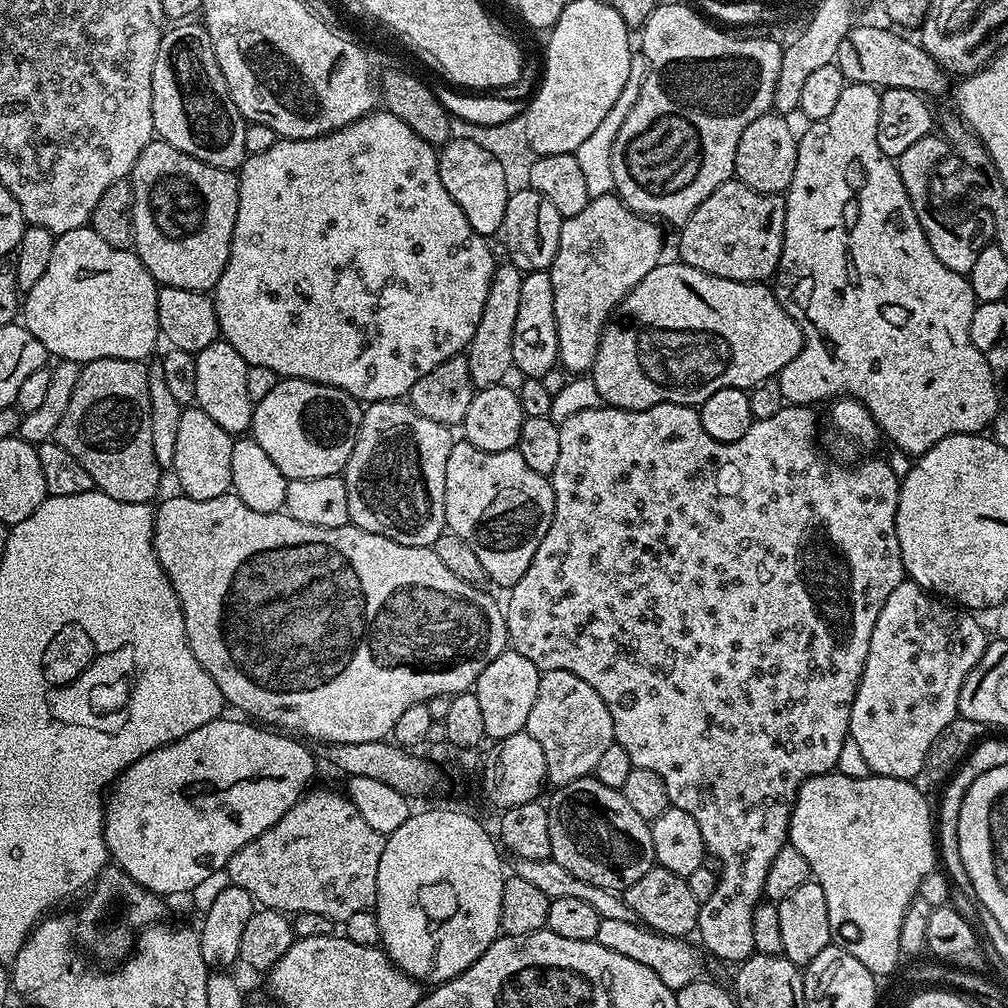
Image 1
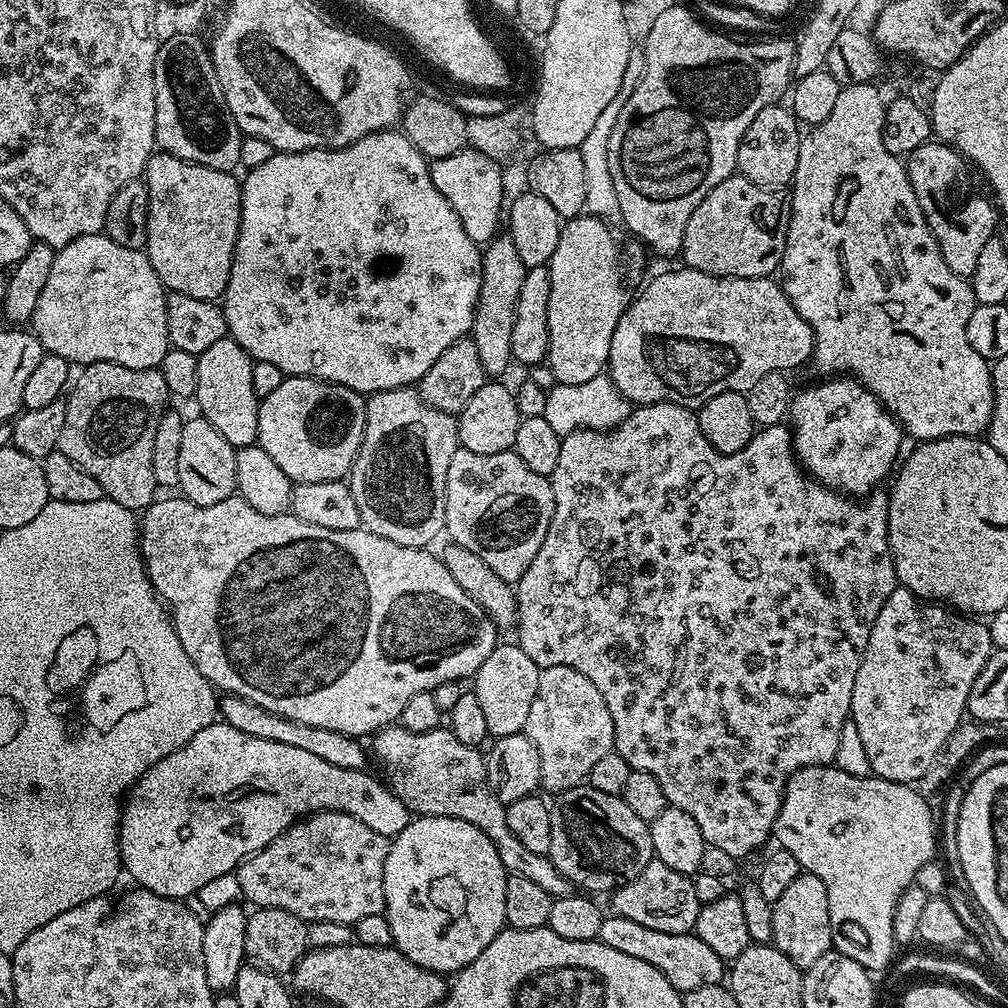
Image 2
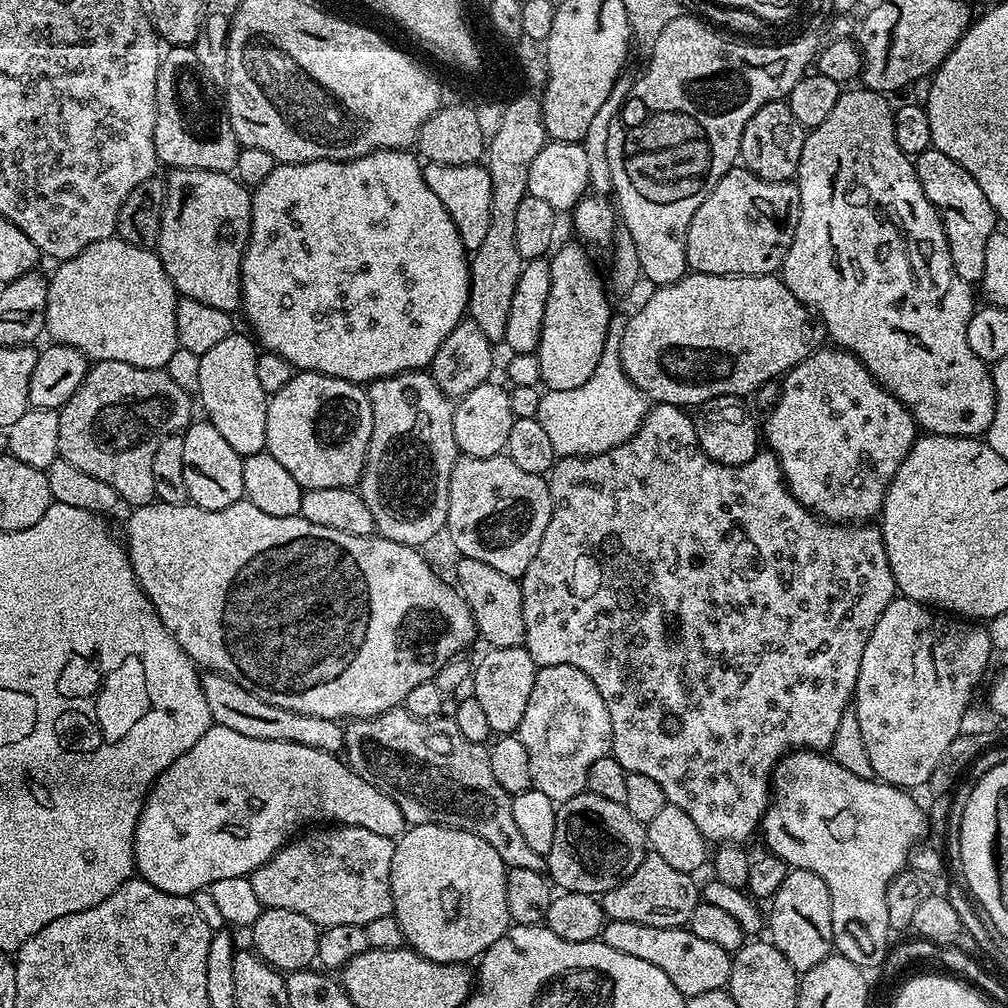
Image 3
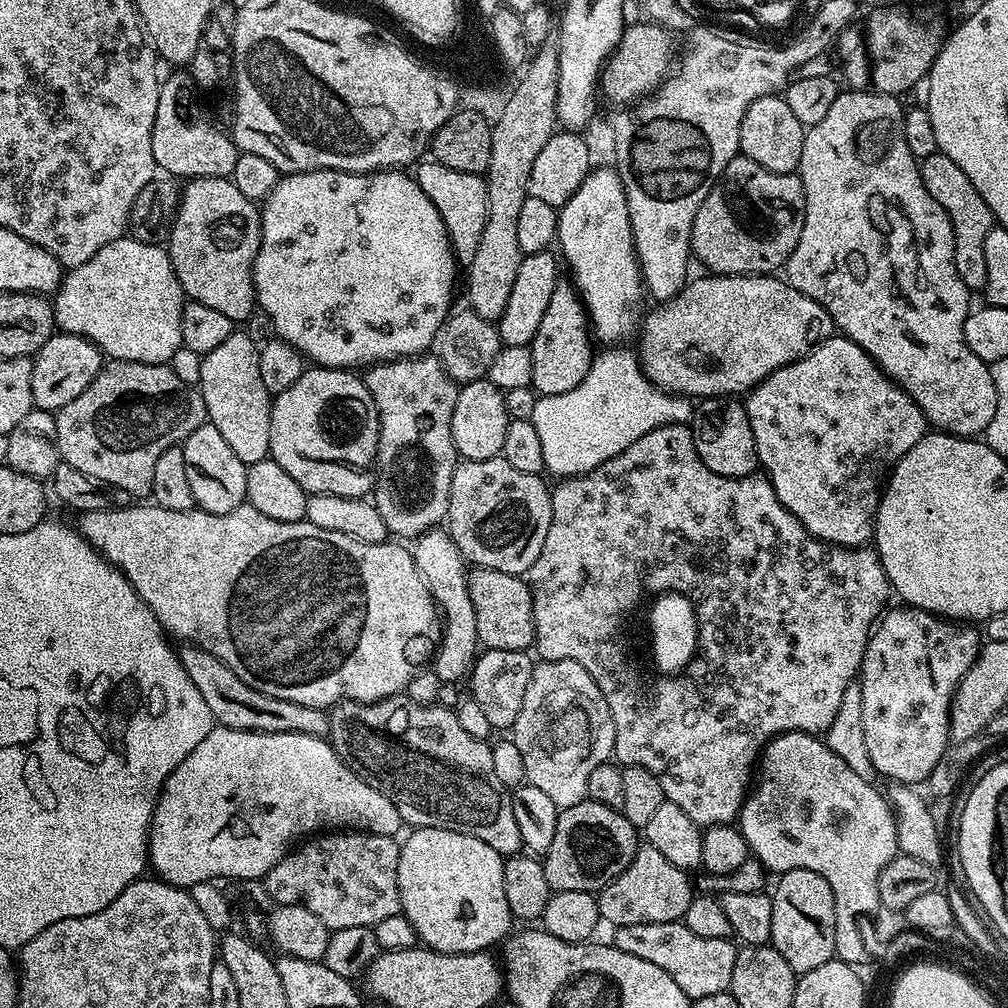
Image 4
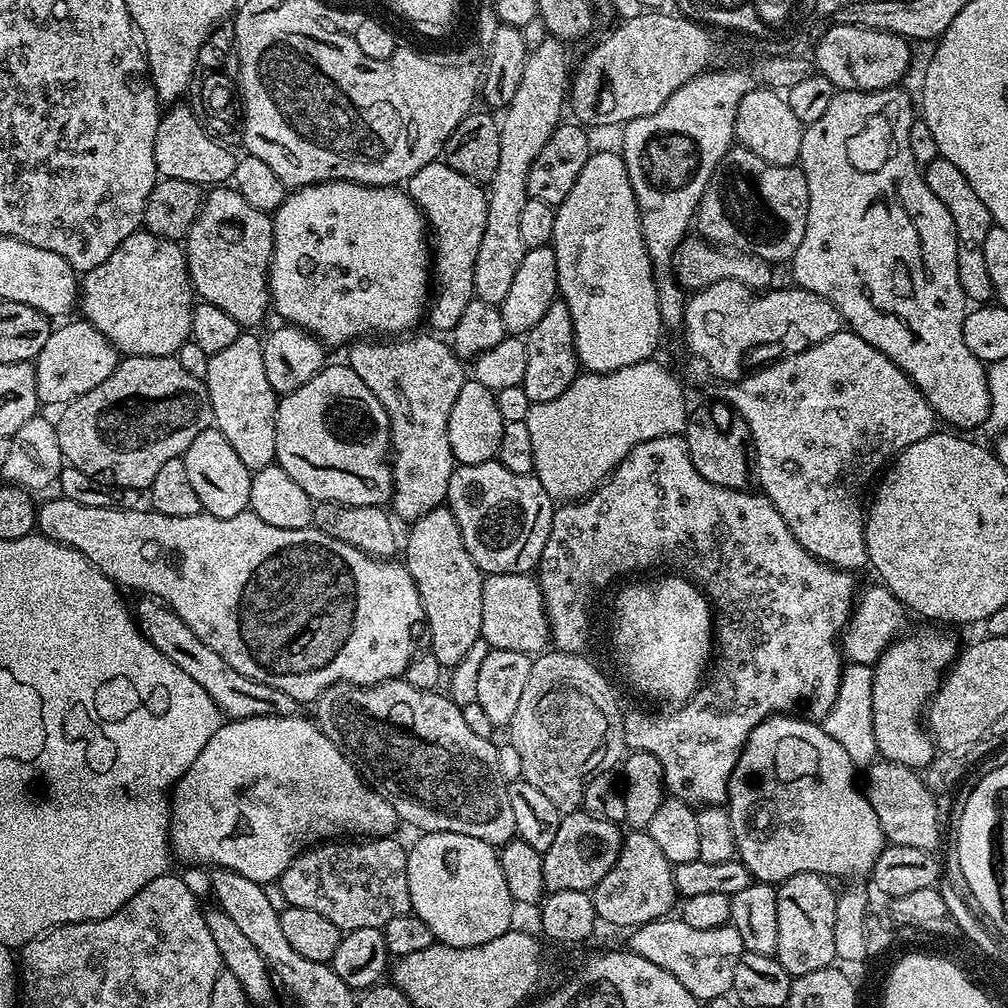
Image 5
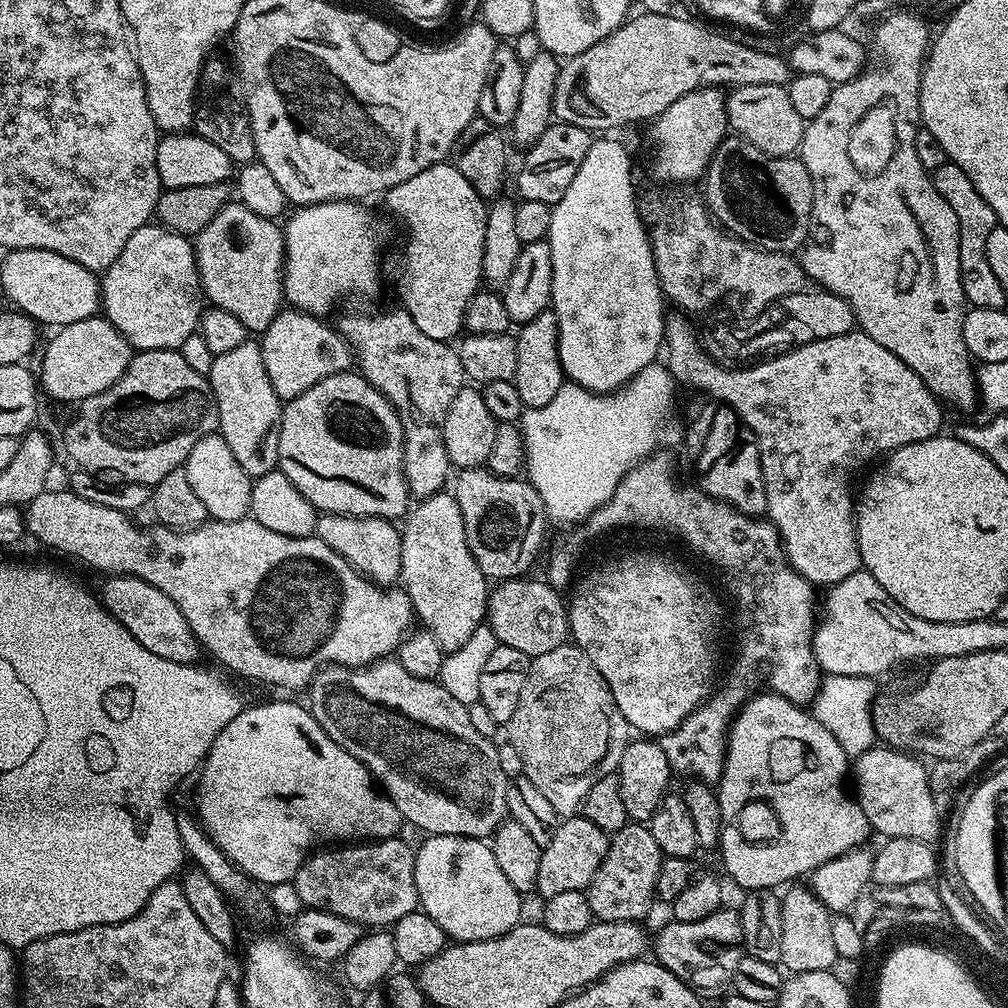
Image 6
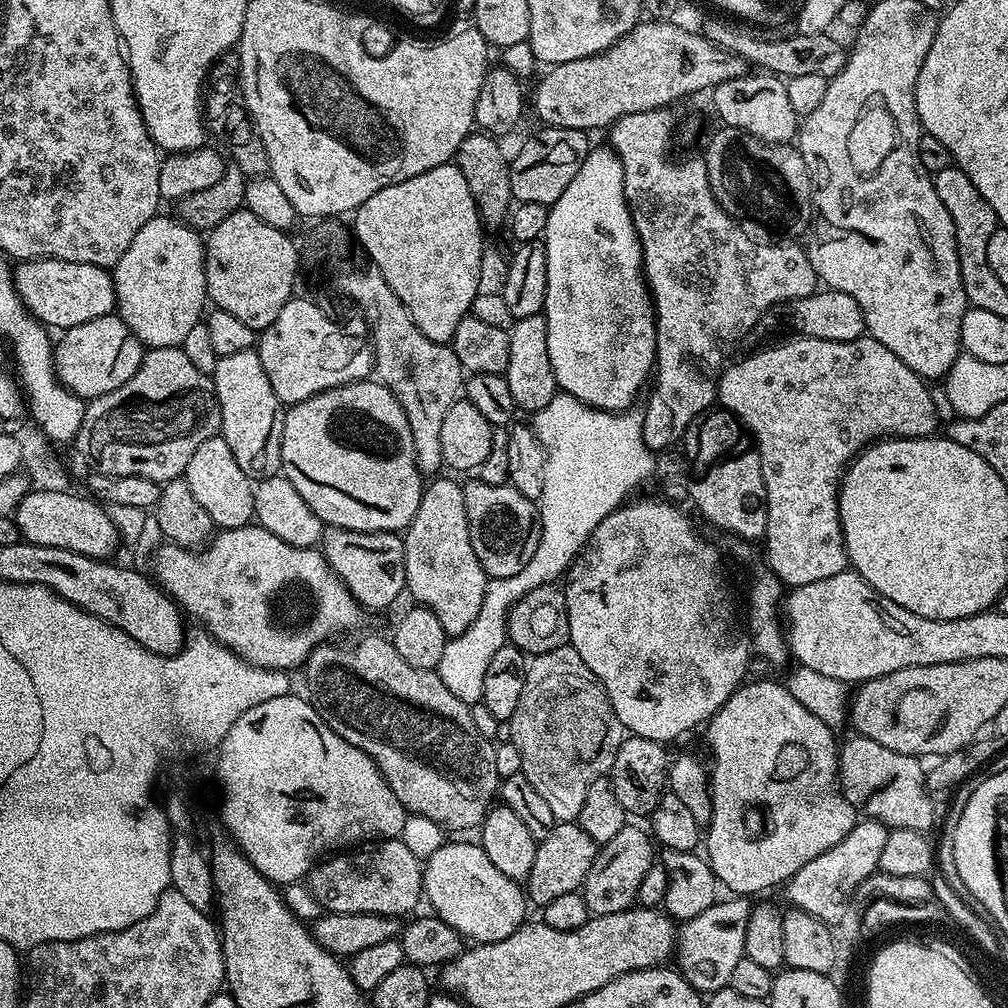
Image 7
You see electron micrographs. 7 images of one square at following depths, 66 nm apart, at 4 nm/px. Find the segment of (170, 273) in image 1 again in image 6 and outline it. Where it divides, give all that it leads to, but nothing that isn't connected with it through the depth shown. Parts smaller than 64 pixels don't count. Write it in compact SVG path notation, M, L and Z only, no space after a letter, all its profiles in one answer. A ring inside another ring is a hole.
M229 202L225 204L222 210L218 210L218 214L214 214L214 218L210 218L210 226L203 228L194 238L194 247L196 250L196 265L198 266L198 274L200 275L200 286L203 295L206 297L207 303L214 308L227 310L229 314L234 314L234 318L238 318L238 322L242 322L242 326L246 326L249 333L264 334L267 333L270 322L274 322L274 318L282 310L284 299L284 233L281 225L275 220L267 220L258 214L254 214L254 210L246 210L246 206L239 202Z

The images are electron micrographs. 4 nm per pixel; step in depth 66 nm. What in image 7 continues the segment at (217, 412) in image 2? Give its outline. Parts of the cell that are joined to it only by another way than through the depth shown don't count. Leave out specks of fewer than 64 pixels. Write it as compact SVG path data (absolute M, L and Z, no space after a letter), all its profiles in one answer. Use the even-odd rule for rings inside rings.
M242 350L242 354L221 356L211 378L220 403L219 435L224 437L226 446L230 446L238 466L242 466L253 482L277 475L281 471L282 426L286 408L278 394L274 394L274 386L270 386L266 370L262 370L259 351Z

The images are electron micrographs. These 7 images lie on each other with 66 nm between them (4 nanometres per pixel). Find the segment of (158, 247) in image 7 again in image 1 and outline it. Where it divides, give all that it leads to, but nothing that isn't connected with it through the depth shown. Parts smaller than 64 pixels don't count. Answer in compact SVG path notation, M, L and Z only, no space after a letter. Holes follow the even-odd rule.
M90 226L66 230L56 236L54 254L42 278L27 289L22 300L22 323L42 342L49 357L69 360L78 365L89 364L98 358L126 358L147 361L156 343L161 343L158 322L158 287L155 278L135 254L126 248L115 248Z

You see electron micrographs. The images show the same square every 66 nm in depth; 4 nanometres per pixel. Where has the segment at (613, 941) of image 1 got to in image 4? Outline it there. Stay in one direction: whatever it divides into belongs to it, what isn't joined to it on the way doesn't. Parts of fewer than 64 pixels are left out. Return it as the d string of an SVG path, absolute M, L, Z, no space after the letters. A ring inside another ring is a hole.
M642 922L616 928L614 934L614 947L626 954L634 954L634 958L654 962L658 970L666 970L666 974L678 982L678 987L691 1001L729 991L732 987L734 958L738 948L731 939L701 938L682 922Z

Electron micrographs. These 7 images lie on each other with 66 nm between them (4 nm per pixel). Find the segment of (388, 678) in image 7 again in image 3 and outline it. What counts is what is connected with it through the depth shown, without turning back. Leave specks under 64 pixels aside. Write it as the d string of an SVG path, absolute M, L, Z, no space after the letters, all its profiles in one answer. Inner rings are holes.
M401 706L377 716L367 716L365 720L347 721L342 728L342 752L346 763L363 780L370 782L370 786L382 790L382 794L398 802L398 810L402 810L405 825L441 824L478 834L478 838L486 838L486 842L490 842L490 846L498 850L498 858L502 858L505 869L544 872L545 857L539 856L534 850L530 850L530 846L526 846L526 838L522 838L522 833L514 823L512 796L502 790L502 786L498 786L494 779L490 770L488 748L478 742L470 742L470 738L464 737L462 730L458 730L455 719L448 717L447 720L446 717L444 714L427 718L415 716Z

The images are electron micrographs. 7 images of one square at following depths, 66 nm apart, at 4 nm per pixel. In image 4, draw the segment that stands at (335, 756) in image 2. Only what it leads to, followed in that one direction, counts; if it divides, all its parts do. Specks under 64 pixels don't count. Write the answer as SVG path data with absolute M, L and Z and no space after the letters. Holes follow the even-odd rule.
M191 642L185 643L178 655L190 682L194 682L198 694L202 694L213 721L219 727L247 732L293 732L327 737L328 712L325 709L302 706L299 702L286 702L286 698L270 698L270 694L262 694L262 690L246 686L246 682L242 682L242 678L238 678L230 666Z

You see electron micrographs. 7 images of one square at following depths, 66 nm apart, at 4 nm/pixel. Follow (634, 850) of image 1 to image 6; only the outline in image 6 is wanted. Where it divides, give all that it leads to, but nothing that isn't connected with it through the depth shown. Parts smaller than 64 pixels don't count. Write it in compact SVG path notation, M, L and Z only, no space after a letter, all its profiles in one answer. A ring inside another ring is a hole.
M583 814L561 819L554 838L542 848L542 862L538 862L538 882L536 892L544 900L554 898L554 894L563 894L565 890L587 889L594 878L602 858L608 853L609 833L603 832L594 822L590 822Z

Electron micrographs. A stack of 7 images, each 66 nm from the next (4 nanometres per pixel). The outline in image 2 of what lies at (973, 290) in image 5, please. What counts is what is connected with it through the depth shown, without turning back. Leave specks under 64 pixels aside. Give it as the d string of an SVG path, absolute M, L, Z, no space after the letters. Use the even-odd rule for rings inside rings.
M929 142L918 146L918 150L908 153L906 167L910 186L914 186L914 196L918 198L918 206L922 206L922 214L938 242L938 250L942 250L946 266L950 266L954 274L970 278L986 242L997 235L997 205L987 195L972 196L969 200L963 196L964 179L969 169L964 157L950 144Z

